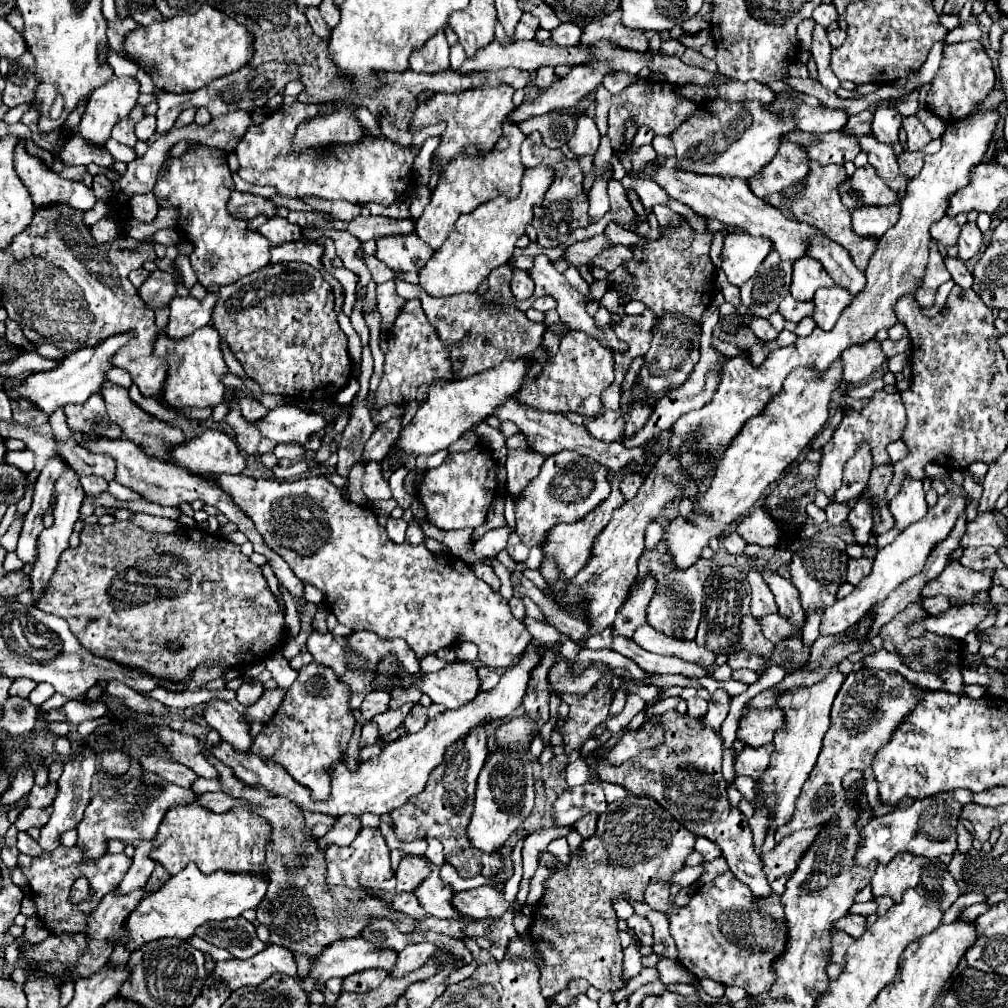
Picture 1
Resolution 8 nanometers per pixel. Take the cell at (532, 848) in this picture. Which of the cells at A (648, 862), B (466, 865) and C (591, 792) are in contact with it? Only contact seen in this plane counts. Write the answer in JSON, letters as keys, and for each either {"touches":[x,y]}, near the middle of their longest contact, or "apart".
{"A":{"touches":[537,856]},"B":"apart","C":{"touches":[561,827]}}

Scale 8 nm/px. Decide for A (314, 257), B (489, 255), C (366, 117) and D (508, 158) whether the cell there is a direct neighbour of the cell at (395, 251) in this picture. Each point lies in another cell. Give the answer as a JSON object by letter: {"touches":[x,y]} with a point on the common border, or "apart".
{"A":"apart","B":{"touches":[426,262]},"C":"apart","D":{"touches":[424,241]}}

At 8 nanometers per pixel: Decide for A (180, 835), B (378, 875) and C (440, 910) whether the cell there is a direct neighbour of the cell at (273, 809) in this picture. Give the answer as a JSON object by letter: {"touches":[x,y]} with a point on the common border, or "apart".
{"A":{"touches":[271,838]},"B":{"touches":[335,884]},"C":{"touches":[447,918]}}

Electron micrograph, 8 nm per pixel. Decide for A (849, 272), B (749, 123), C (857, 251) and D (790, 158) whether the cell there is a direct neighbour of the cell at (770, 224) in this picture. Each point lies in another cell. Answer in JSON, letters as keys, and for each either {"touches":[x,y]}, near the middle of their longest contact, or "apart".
{"A":{"touches":[811,242]},"B":{"touches":[707,174]},"C":{"touches":[811,225]},"D":{"touches":[752,191]}}

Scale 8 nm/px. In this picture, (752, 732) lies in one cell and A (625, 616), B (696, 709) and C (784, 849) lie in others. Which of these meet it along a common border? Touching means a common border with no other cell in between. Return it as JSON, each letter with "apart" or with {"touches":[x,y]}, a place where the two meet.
{"A":"apart","B":"apart","C":"apart"}

